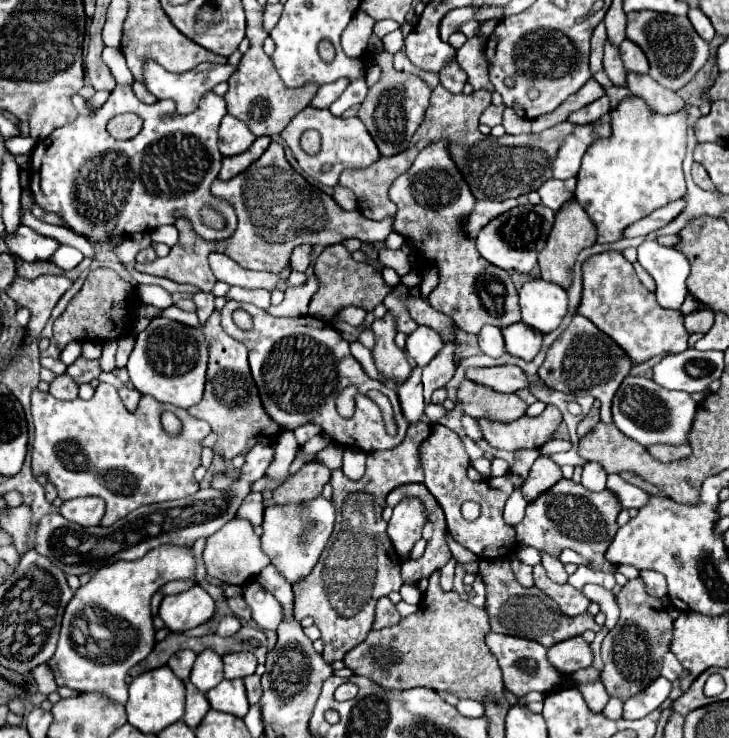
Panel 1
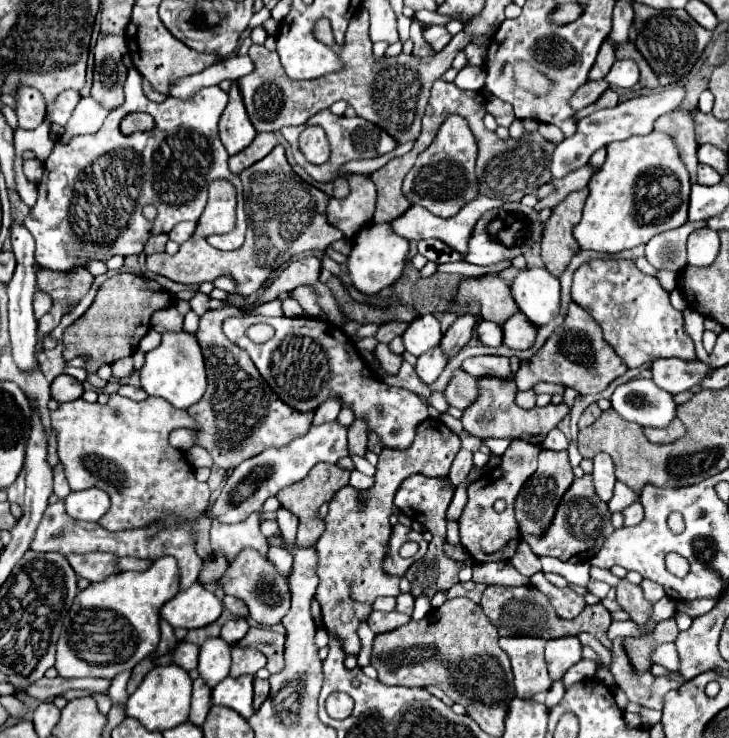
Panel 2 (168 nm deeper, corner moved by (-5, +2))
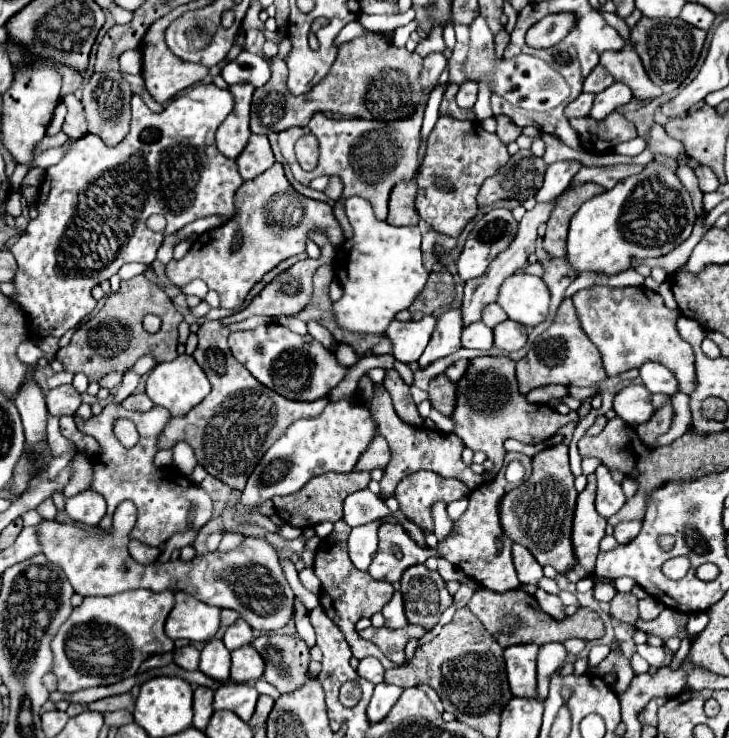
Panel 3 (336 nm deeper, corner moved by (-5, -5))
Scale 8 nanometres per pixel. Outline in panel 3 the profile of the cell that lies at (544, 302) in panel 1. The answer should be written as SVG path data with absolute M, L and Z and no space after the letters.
M515 272L501 284L497 304L511 320L523 326L537 326L549 312L549 290L539 276Z

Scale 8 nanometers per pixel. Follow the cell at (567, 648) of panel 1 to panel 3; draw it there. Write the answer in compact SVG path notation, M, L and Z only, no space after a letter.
M543 644L537 654L537 698L545 700L547 698L547 686L549 686L549 676L561 668L567 660L567 650L563 644Z

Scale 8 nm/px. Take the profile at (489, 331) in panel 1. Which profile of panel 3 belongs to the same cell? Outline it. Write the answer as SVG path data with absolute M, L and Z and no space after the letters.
M473 322L463 328L461 332L463 348L491 348L493 346L493 332L483 322Z

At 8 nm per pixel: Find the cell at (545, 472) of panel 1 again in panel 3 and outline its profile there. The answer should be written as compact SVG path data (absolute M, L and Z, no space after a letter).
M565 444L549 446L533 456L531 476L501 498L499 514L501 528L511 542L517 542L535 556L541 566L553 566L557 572L565 574L577 564L573 558L571 528L573 528L573 510L577 502L577 490L573 486L573 474L569 470L569 454Z

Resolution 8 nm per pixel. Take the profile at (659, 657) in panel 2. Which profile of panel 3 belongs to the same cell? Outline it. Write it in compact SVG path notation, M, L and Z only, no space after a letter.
M643 644L643 646L637 646L637 654L643 656L651 666L661 666L663 660L665 660L665 652L663 648L655 648L655 646L649 646L649 644Z

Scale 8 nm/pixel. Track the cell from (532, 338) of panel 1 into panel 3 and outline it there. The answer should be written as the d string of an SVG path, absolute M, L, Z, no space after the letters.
M505 320L493 328L495 334L495 348L513 352L525 346L527 342L527 332L523 324L517 324L513 320Z

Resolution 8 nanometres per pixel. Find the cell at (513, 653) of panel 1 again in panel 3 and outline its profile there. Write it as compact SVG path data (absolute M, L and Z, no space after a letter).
M517 644L505 648L505 670L513 696L519 698L535 698L537 678L535 678L535 658L539 646L537 644Z

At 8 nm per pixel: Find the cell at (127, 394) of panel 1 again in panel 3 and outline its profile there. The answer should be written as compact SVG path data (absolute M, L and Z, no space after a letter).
M131 394L125 402L123 402L123 408L127 410L139 410L139 412L147 412L151 410L155 404L147 398L147 394Z

